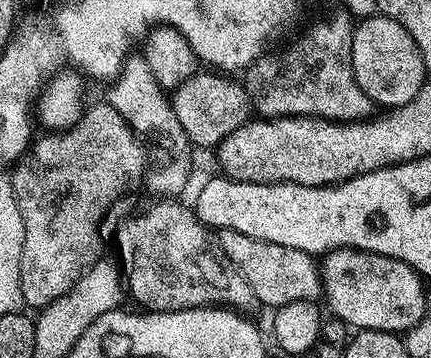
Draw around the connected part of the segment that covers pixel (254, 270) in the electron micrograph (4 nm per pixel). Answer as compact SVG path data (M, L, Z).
M229 228L219 229L218 239L222 250L226 250L226 258L234 262L234 266L240 271L240 277L250 286L253 297L269 304L269 309L281 308L290 302L316 302L321 299L325 282L322 279L321 265L313 253L278 246L278 242L246 238L244 234L238 234L236 230Z

